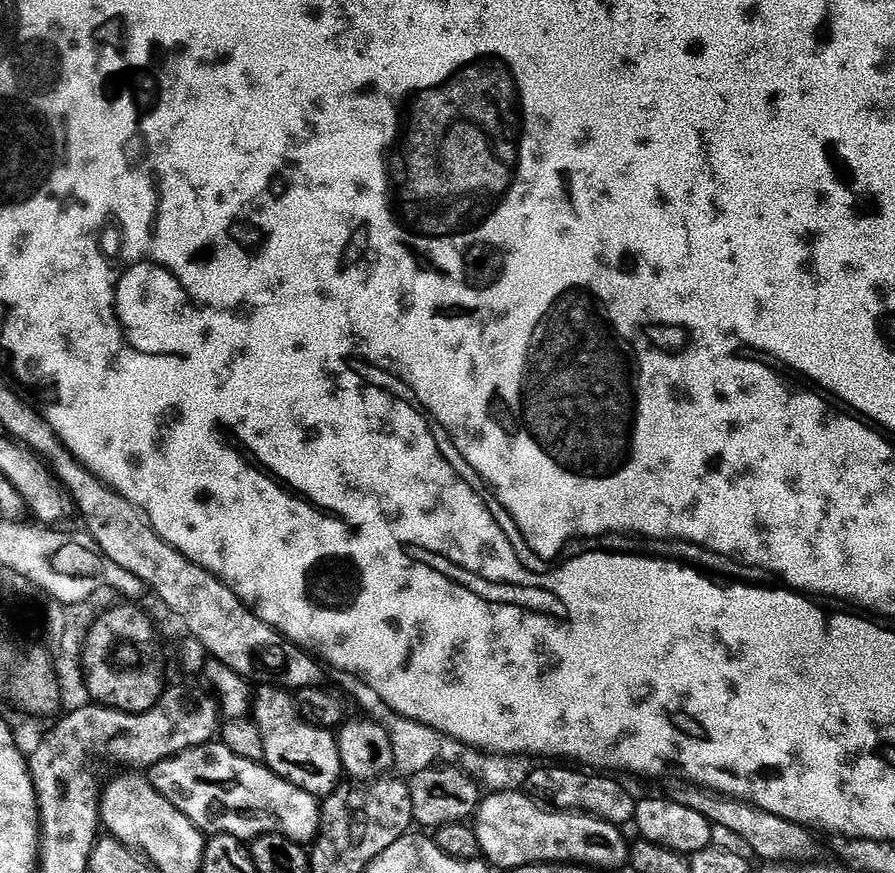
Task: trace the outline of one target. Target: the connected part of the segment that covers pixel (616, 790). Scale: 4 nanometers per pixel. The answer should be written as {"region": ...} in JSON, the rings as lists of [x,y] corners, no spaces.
{"region":[[[560,766],[564,768],[538,768],[536,767],[529,771],[526,782],[524,783],[523,791],[539,802],[541,805],[547,806],[549,809],[559,810],[563,813],[584,813],[586,816],[596,817],[599,820],[604,820],[608,824],[617,826],[626,826],[632,824],[632,819],[636,813],[637,797],[631,796],[622,785],[618,784],[617,779],[608,778],[605,781],[602,778],[588,778],[587,773],[578,771],[572,766]]]}

